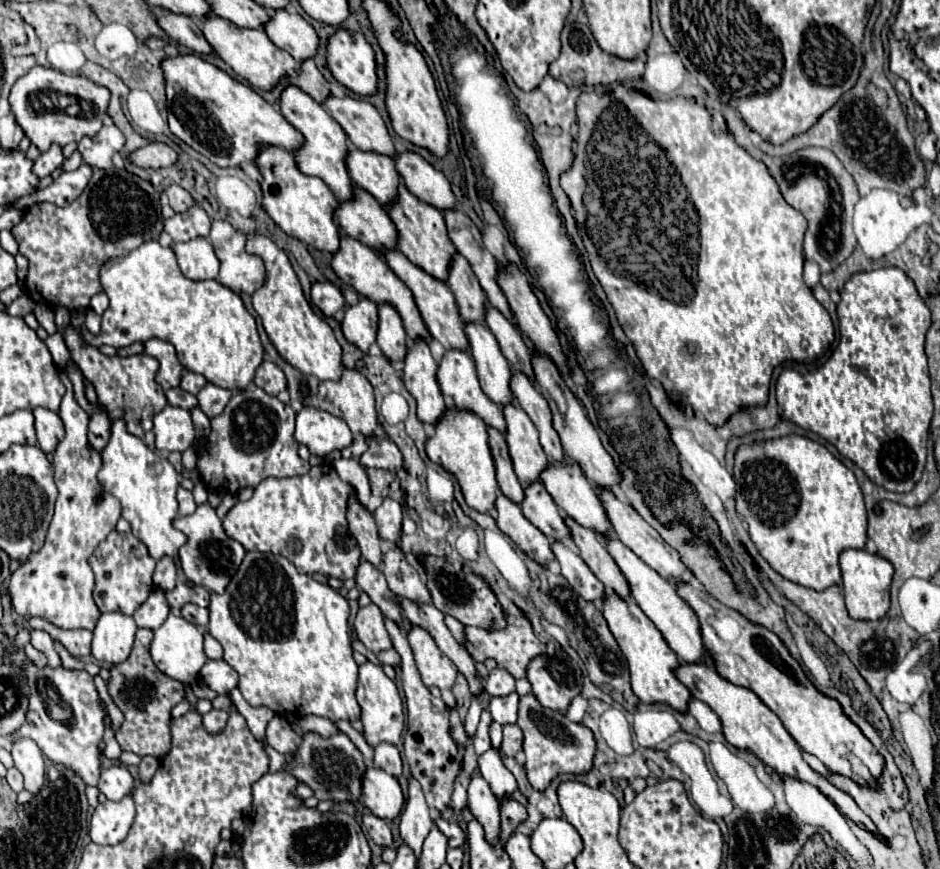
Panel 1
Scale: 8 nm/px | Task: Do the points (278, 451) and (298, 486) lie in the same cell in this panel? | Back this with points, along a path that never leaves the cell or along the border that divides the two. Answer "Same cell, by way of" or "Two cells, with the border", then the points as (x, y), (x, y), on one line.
Two cells, with the border (253, 489), (262, 480), (266, 480), (266, 478), (282, 479), (303, 476), (310, 471), (312, 463)

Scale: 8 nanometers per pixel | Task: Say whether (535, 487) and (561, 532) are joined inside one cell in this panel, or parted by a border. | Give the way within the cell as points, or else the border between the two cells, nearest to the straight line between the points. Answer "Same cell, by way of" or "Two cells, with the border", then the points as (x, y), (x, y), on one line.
Same cell, by way of (533, 499), (562, 531)

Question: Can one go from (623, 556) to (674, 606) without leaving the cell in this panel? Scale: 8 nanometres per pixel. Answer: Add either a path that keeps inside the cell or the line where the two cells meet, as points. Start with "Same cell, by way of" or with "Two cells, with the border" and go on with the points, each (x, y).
Same cell, by way of (644, 586)

